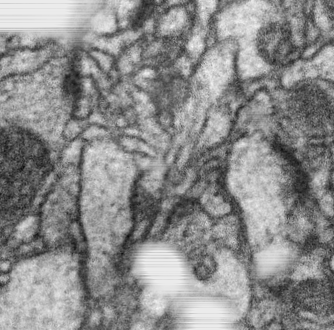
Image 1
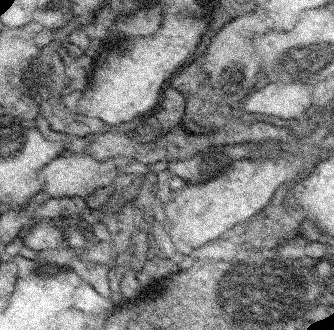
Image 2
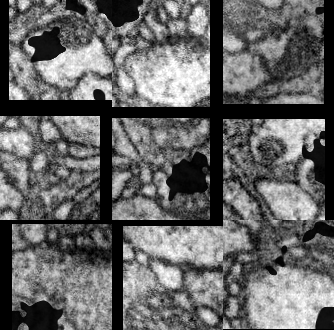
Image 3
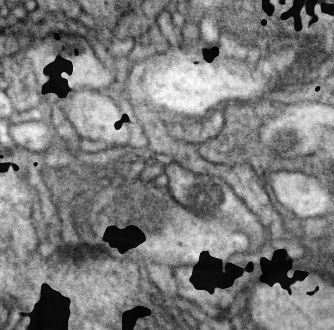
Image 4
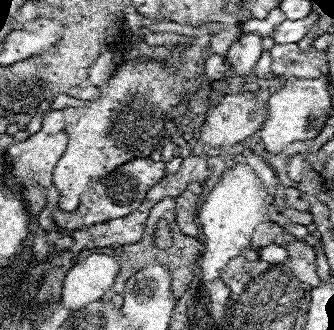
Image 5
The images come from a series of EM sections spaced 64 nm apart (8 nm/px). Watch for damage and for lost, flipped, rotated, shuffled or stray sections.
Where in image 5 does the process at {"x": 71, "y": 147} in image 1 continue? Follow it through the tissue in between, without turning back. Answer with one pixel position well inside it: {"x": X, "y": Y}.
{"x": 54, "y": 122}

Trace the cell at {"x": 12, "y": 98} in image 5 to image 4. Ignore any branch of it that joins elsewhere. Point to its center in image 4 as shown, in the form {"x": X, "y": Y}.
{"x": 68, "y": 287}

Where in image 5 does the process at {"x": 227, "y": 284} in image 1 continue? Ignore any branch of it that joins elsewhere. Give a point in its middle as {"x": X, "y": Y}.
{"x": 147, "y": 305}

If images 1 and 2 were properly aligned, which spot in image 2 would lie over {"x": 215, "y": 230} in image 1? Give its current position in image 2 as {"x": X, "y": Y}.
{"x": 194, "y": 89}

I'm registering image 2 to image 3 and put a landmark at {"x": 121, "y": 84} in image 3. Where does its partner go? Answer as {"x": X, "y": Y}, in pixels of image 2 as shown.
{"x": 91, "y": 128}

